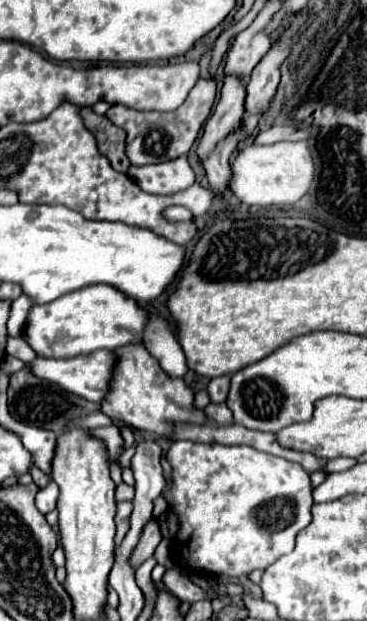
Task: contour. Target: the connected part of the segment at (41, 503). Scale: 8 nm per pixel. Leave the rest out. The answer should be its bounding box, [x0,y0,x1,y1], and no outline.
[36,481,58,515]

